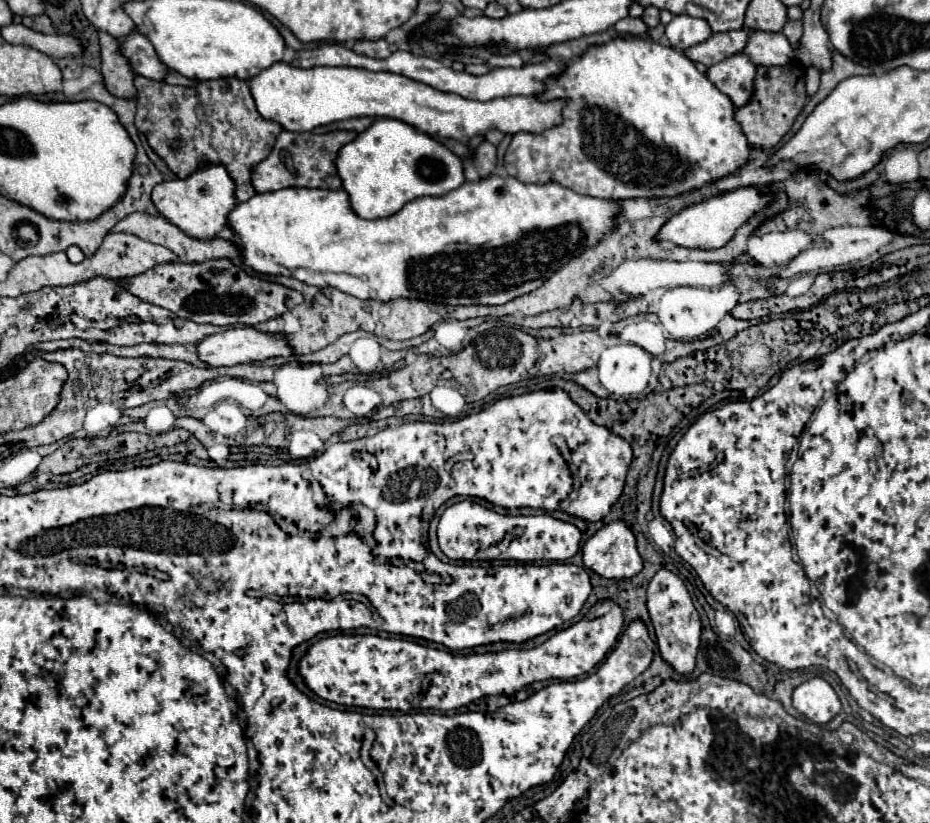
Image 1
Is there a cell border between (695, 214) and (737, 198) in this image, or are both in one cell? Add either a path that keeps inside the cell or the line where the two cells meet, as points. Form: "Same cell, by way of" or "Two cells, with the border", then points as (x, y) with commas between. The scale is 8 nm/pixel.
Same cell, by way of (718, 215)

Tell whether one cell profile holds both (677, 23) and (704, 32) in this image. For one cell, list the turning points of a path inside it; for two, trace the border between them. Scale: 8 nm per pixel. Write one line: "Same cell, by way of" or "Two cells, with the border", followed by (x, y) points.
Same cell, by way of (687, 31)

